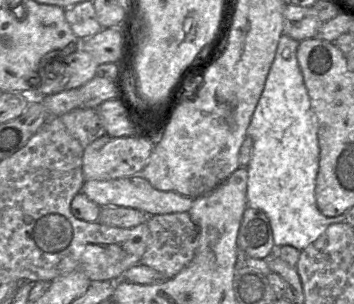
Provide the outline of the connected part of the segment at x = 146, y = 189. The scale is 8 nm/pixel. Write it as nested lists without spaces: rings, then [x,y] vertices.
[[[138,175],[111,180],[87,180],[84,182],[81,192],[100,207],[130,207],[145,212],[149,216],[188,212],[194,200],[173,191],[157,190],[146,179]]]

